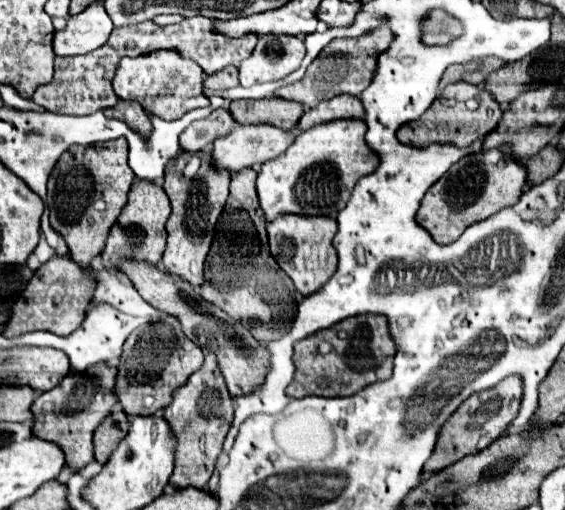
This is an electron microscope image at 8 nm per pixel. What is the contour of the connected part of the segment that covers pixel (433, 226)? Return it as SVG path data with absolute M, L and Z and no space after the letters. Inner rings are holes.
M501 150L465 156L429 188L417 210L417 224L425 228L437 244L451 244L471 224L493 216L497 210L505 206L513 206L521 198L525 184L525 168L507 158Z

